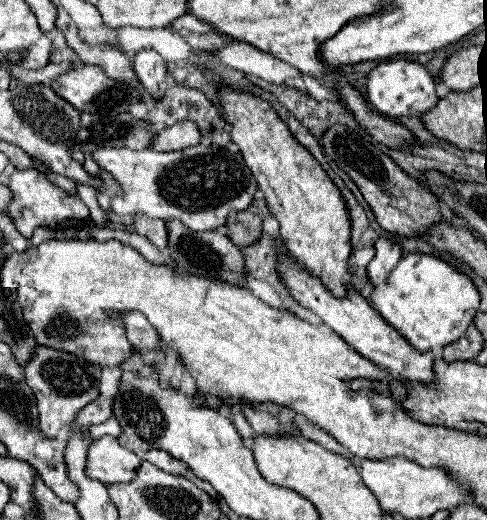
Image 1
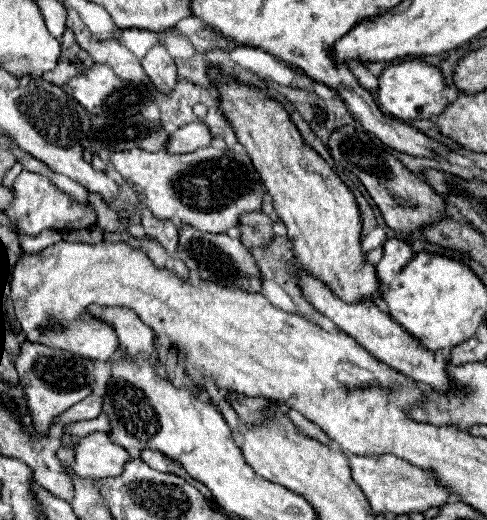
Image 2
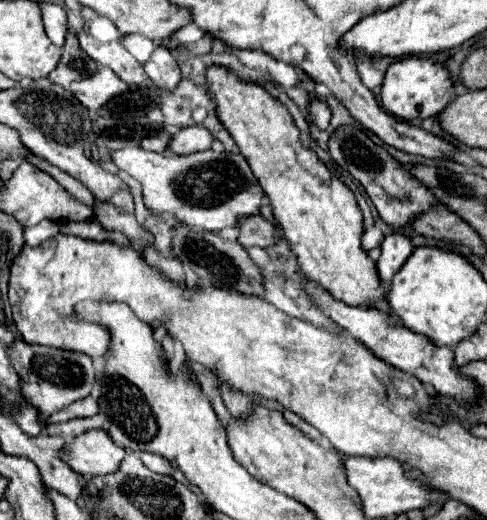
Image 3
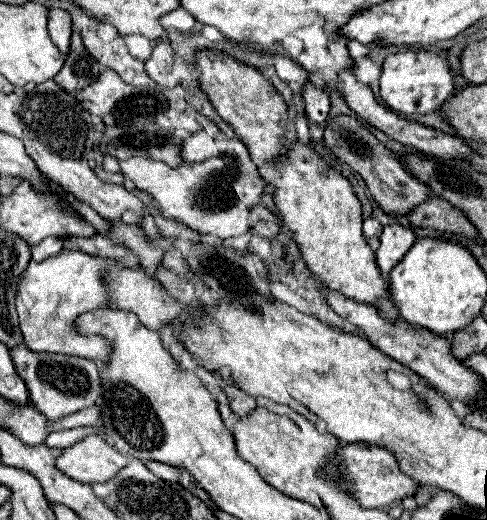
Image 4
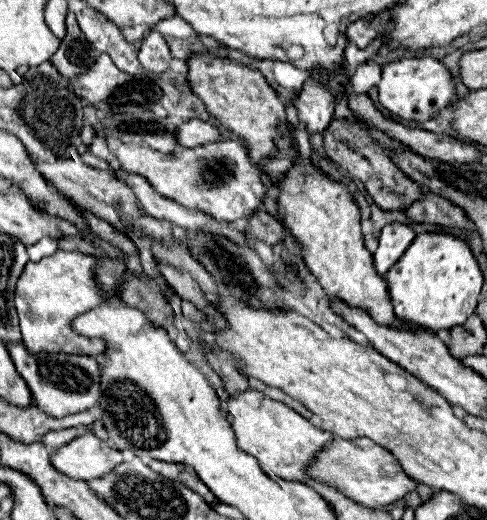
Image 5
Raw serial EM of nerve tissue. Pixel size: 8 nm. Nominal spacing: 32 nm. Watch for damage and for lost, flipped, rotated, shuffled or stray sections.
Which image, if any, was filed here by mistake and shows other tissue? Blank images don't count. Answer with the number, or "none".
none

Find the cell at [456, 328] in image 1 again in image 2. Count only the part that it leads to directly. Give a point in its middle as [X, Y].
[439, 302]

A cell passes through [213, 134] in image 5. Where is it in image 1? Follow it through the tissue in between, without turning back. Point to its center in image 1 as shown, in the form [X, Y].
[187, 134]

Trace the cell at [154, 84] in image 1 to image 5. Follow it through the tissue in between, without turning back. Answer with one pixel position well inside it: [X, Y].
[155, 55]

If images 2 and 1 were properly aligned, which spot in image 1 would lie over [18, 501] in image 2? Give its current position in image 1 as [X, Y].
[26, 503]

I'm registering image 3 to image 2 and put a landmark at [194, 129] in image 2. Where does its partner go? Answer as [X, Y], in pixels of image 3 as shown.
[191, 132]

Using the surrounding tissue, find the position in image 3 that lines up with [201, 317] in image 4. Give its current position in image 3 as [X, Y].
[193, 305]

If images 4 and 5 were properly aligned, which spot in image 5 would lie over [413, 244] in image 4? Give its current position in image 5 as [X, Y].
[411, 243]

